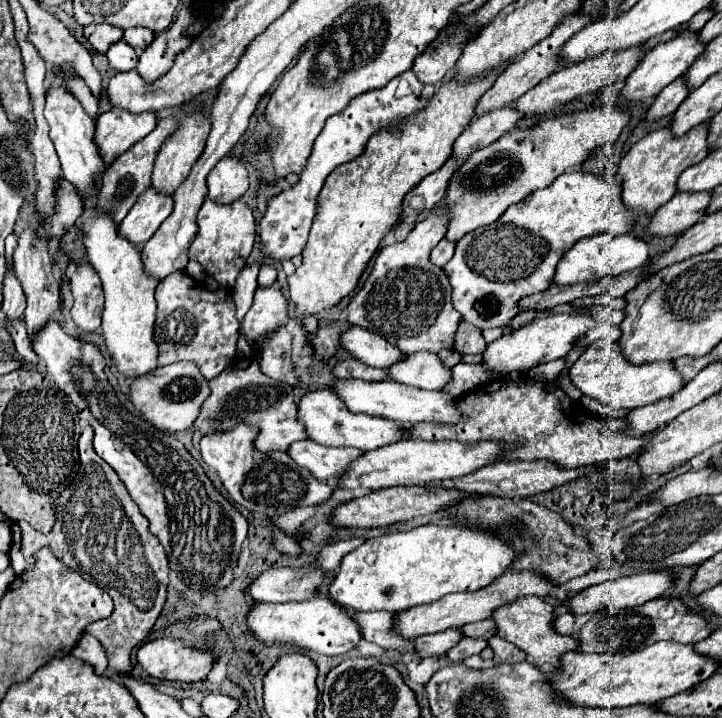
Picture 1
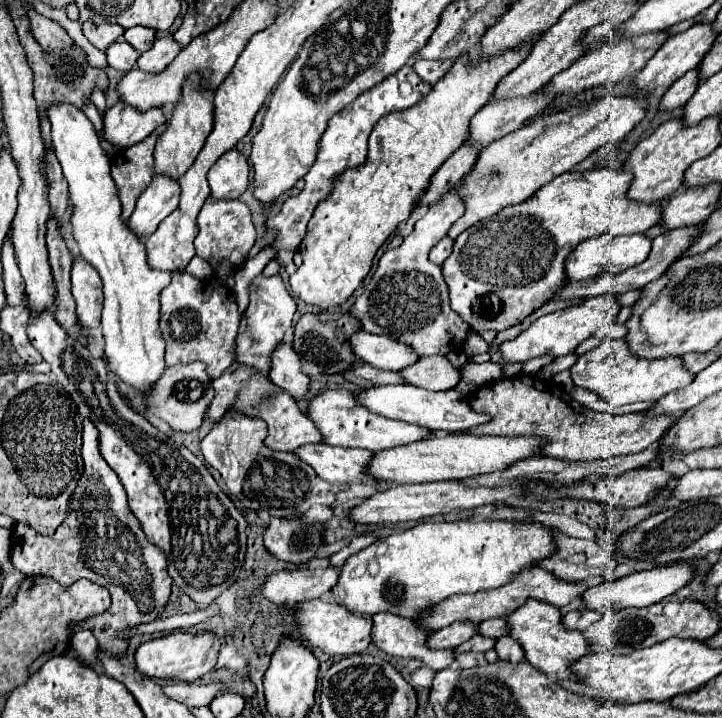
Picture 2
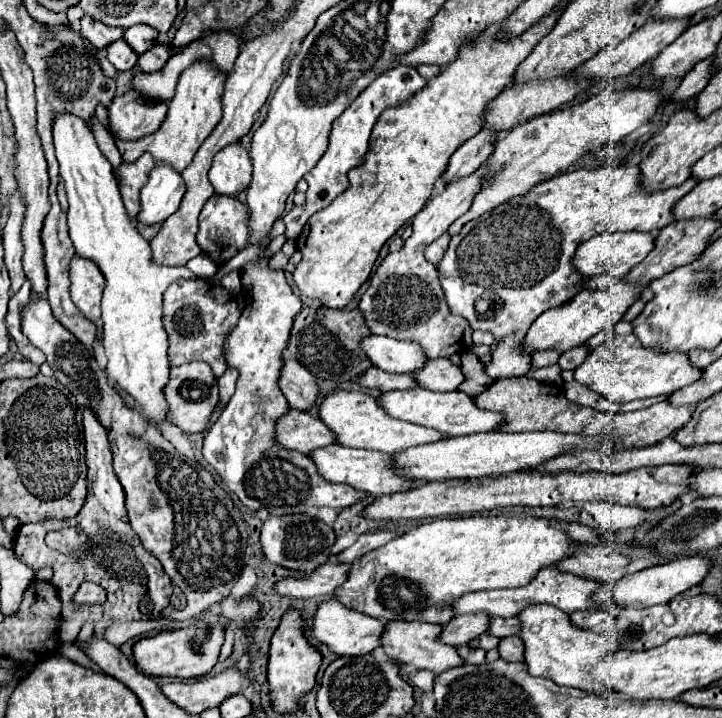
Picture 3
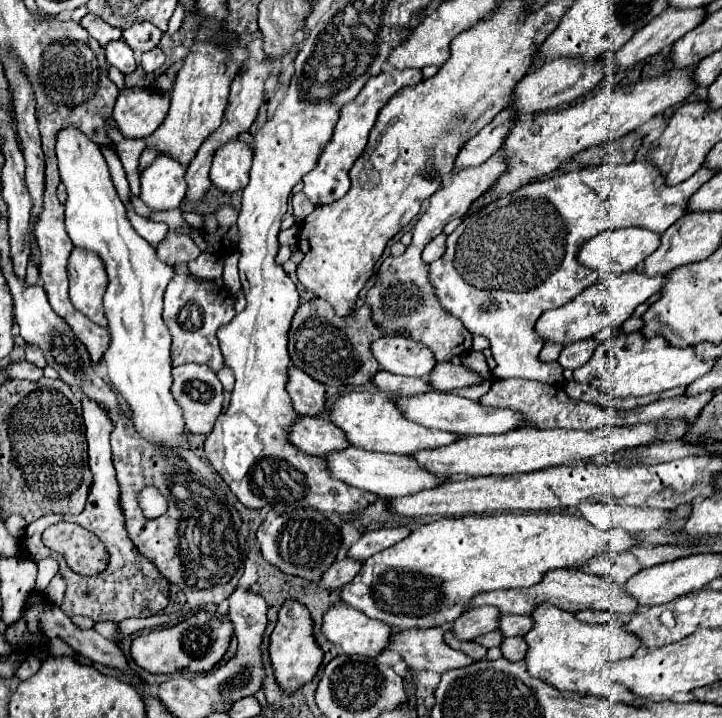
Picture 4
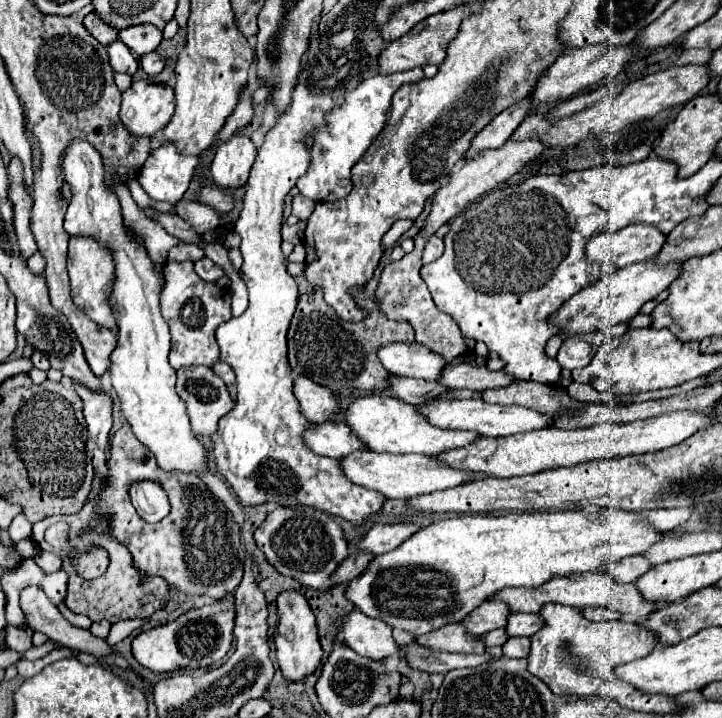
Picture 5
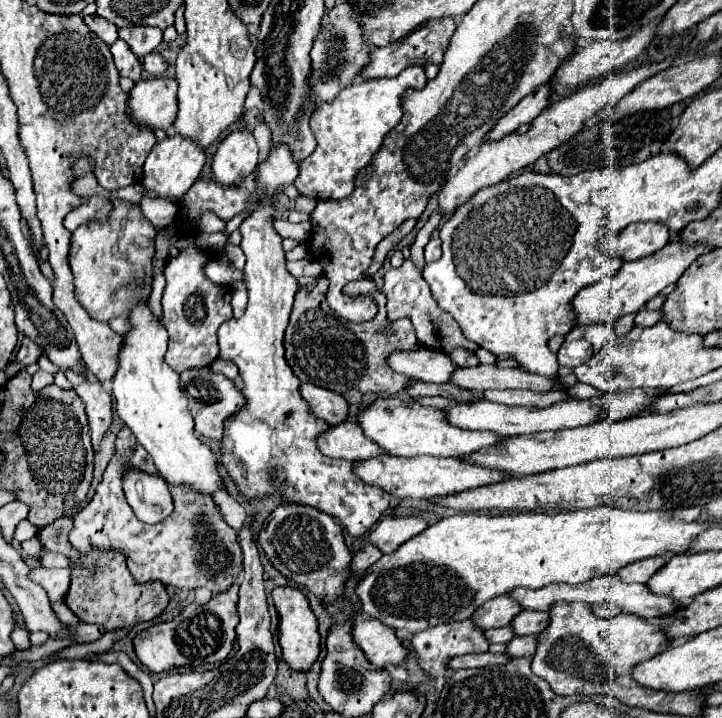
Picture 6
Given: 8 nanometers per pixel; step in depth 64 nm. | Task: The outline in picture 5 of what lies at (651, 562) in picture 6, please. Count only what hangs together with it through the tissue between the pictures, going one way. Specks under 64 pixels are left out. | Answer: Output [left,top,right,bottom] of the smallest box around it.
[602,556,650,582]

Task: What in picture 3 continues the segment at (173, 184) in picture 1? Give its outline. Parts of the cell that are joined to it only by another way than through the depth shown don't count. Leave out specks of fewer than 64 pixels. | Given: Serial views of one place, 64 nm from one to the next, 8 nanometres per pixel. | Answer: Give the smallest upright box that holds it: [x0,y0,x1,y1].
[116,60,226,172]

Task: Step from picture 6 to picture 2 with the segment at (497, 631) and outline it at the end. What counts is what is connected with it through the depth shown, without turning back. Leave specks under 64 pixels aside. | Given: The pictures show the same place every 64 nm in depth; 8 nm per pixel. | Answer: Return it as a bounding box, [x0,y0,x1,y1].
[454,636,496,656]

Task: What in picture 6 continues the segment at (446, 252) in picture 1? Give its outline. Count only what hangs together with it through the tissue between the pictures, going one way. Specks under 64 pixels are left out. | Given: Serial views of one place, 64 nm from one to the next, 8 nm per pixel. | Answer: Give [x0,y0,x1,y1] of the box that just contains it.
[424,236,442,264]

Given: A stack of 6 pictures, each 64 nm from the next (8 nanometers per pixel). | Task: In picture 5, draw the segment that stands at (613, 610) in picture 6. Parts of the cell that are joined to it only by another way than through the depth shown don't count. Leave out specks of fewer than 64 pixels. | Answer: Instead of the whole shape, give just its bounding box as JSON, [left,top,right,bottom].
[584,608,618,622]

